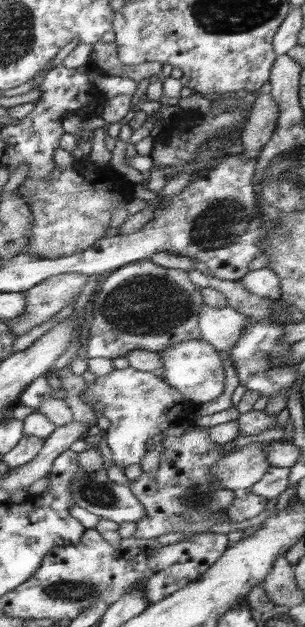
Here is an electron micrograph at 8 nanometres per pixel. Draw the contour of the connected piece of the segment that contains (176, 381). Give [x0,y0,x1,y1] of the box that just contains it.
[158,337,225,405]

